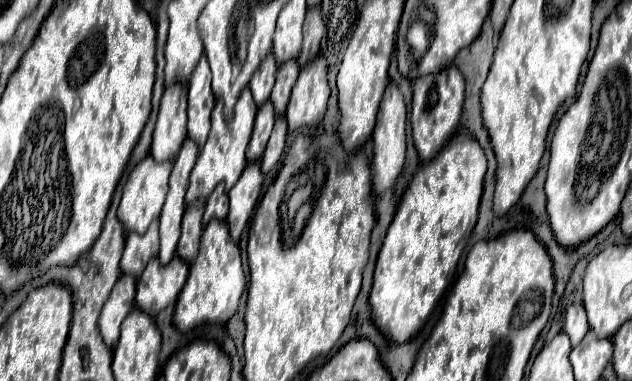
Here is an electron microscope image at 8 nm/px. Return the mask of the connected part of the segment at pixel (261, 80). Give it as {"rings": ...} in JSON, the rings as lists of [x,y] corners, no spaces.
{"rings":[[[268,54],[250,80],[250,90],[258,106],[270,98],[270,92],[274,88],[274,78],[276,78],[276,60],[272,54]]]}

